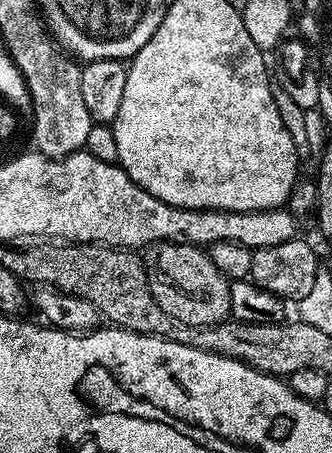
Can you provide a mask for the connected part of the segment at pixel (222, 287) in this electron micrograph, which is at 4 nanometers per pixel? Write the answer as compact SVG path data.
M153 242L142 254L144 271L150 284L150 292L154 300L158 300L158 308L166 312L166 316L174 316L174 320L182 320L182 324L191 326L217 326L220 322L229 321L230 308L230 279L214 264L211 253L207 249L190 244L177 242Z

